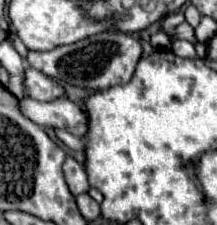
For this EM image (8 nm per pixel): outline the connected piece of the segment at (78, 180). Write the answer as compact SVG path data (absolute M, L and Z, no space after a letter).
M69 156L69 158L63 162L63 174L65 174L65 180L67 180L67 184L69 184L69 190L71 190L75 196L89 190L87 172L85 172L83 164L79 164L75 158Z

